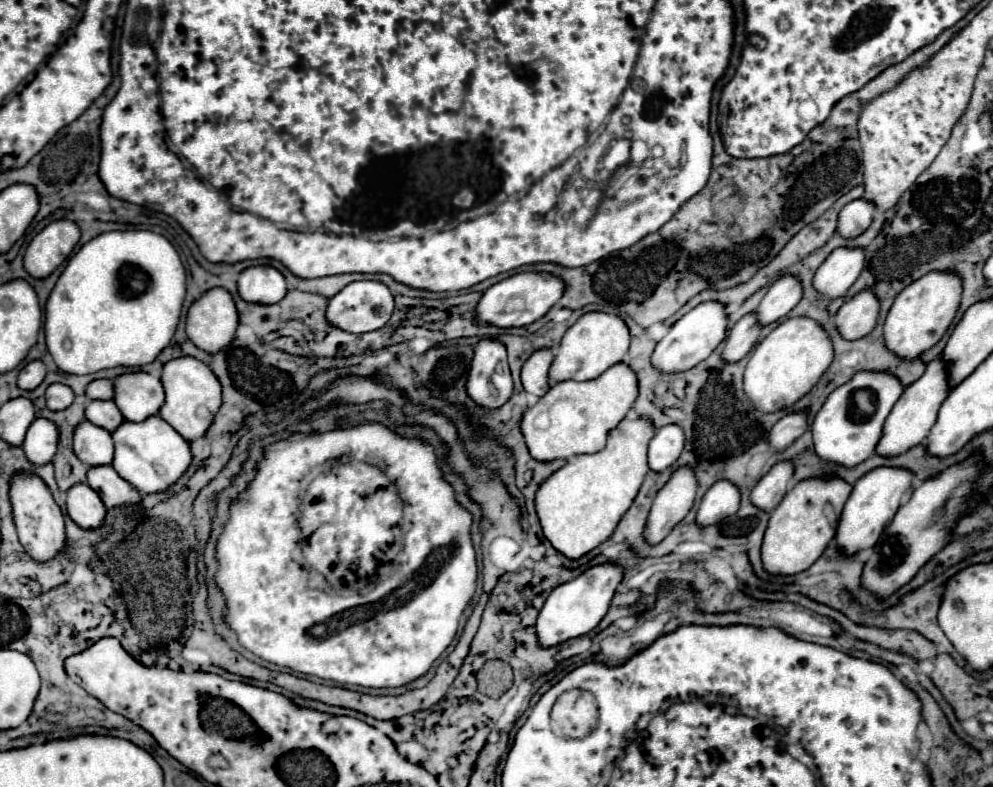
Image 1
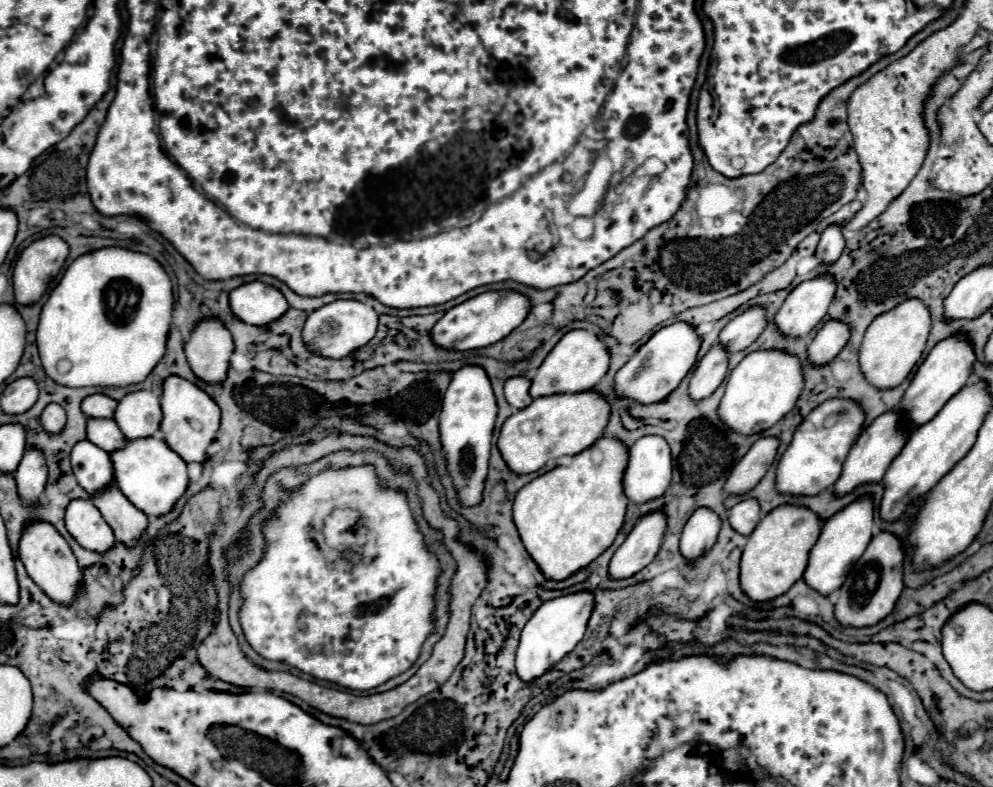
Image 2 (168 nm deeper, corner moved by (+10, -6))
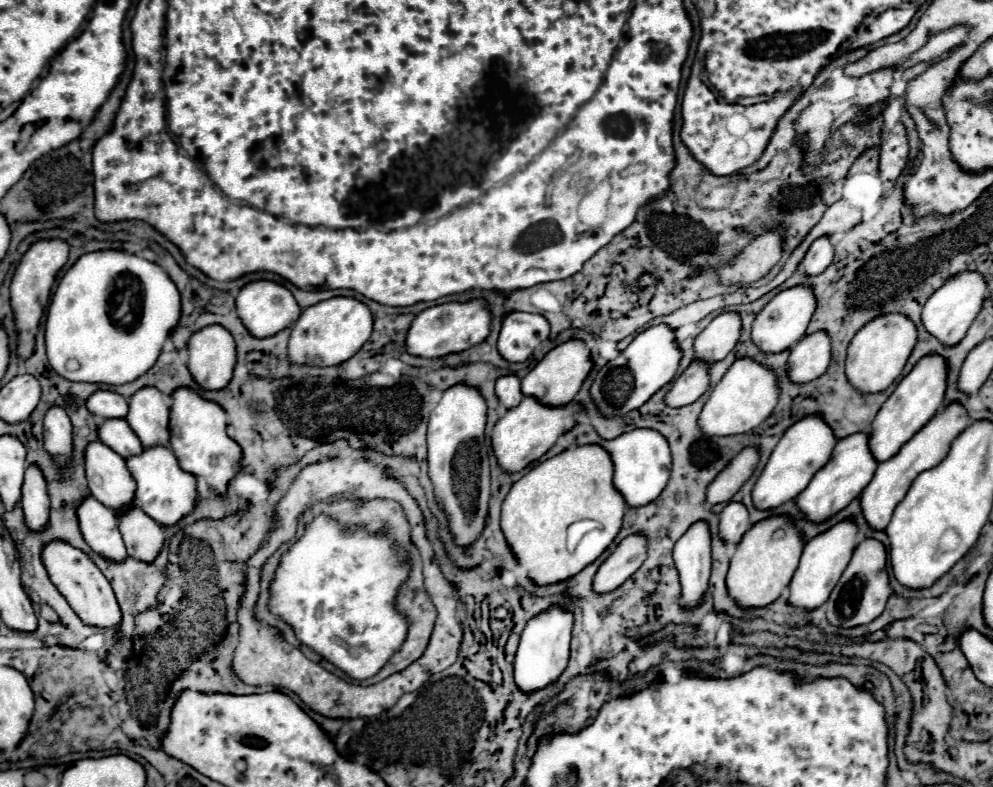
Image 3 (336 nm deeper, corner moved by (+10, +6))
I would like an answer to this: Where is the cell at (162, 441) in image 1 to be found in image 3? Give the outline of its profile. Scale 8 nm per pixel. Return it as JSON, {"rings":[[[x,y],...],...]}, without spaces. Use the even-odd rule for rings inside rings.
{"rings":[[[168,446],[144,448],[144,452],[140,456],[128,458],[126,466],[138,484],[134,504],[138,508],[142,508],[160,526],[174,526],[180,518],[184,518],[186,514],[190,514],[194,510],[196,500],[198,500],[196,478],[180,468],[176,456],[172,454],[172,450]]]}

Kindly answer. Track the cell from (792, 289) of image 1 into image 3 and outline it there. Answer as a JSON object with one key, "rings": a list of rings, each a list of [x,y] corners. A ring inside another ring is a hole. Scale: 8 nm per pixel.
{"rings":[[[720,314],[694,340],[694,360],[702,360],[706,364],[724,360],[726,354],[736,346],[740,330],[742,322],[738,314]]]}

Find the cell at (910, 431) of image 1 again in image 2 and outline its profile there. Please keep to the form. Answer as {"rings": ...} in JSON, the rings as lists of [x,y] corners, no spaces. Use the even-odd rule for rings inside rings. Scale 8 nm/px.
{"rings":[[[896,408],[892,412],[884,412],[884,416],[878,416],[856,440],[852,446],[840,480],[834,484],[836,496],[844,496],[852,492],[862,482],[880,482],[884,478],[884,472],[892,464],[892,460],[902,452],[904,444],[908,442],[908,436],[900,436],[900,416],[896,416]]]}

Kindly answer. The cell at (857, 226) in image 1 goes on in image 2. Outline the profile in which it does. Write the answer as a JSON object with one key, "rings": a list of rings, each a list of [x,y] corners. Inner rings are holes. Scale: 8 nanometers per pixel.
{"rings":[[[832,224],[822,232],[822,238],[820,238],[818,248],[816,248],[816,256],[822,262],[832,264],[840,258],[842,250],[844,250],[844,244],[846,244],[846,240],[844,240],[844,234],[842,234],[842,226]]]}

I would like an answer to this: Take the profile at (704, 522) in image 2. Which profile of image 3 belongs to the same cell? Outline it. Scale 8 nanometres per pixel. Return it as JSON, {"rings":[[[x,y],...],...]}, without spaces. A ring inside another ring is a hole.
{"rings":[[[696,522],[690,526],[690,530],[676,542],[674,546],[674,562],[676,570],[680,574],[680,586],[682,586],[682,602],[686,610],[696,610],[700,602],[706,596],[708,590],[708,578],[710,578],[710,532],[706,522]]]}

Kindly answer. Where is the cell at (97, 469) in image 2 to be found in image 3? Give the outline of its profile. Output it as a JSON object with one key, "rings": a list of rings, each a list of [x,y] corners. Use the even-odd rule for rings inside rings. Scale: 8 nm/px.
{"rings":[[[102,442],[86,448],[86,478],[92,496],[106,508],[120,512],[134,504],[136,482],[126,468],[126,460]]]}

